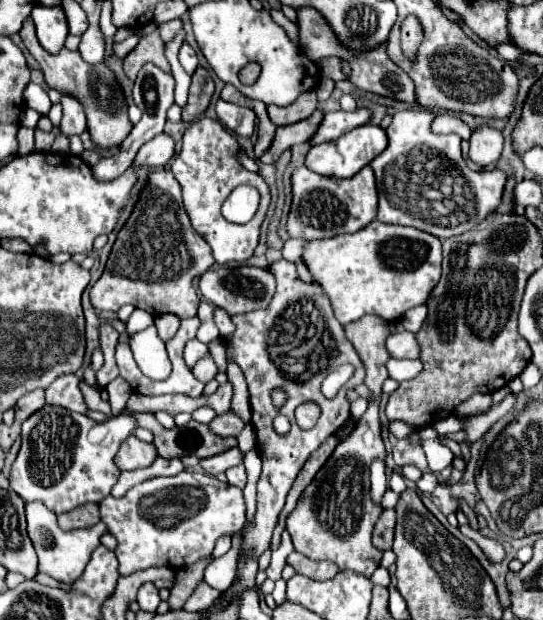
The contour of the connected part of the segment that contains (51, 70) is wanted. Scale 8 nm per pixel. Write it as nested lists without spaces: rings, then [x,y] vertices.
[[[27,20],[19,34],[21,34],[23,44],[27,46],[29,54],[39,62],[39,68],[43,72],[47,86],[59,90],[61,94],[69,94],[81,102],[85,116],[87,116],[87,130],[91,134],[91,142],[97,148],[115,148],[115,146],[119,148],[121,142],[131,132],[133,124],[127,116],[127,100],[125,100],[125,94],[121,92],[115,72],[111,68],[107,68],[105,62],[99,62],[97,66],[87,64],[79,52],[71,52],[67,48],[63,48],[61,54],[49,54],[47,50],[43,50],[43,46],[39,44],[39,40],[35,36],[33,20]]]

